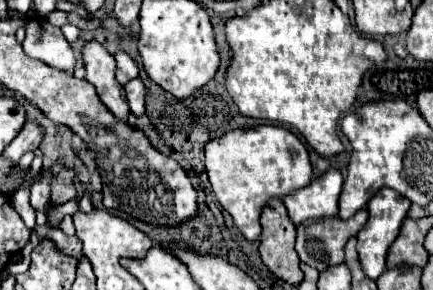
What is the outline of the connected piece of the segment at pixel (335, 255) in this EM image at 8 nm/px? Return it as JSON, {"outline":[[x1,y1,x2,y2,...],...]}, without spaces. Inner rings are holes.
{"outline":[[358,210,352,218,340,220,338,216,314,220,310,224,298,224,296,252,302,262,316,270,326,270,344,262,344,244,350,236,356,236,368,220,368,210]]}

